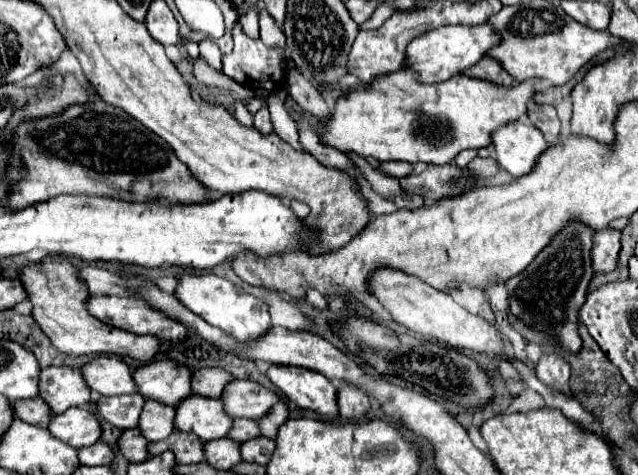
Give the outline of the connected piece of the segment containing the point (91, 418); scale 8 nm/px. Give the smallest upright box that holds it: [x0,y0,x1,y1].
[47,407,101,449]

